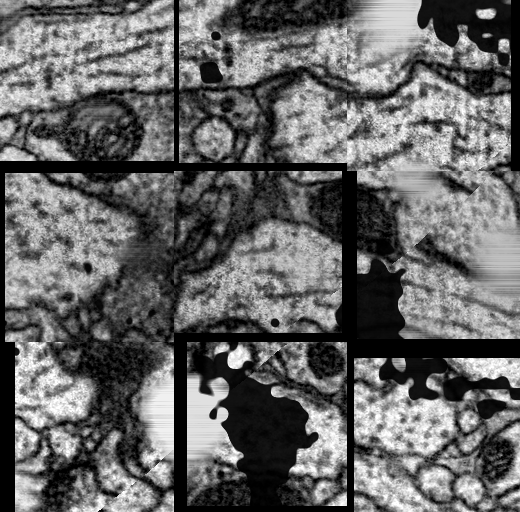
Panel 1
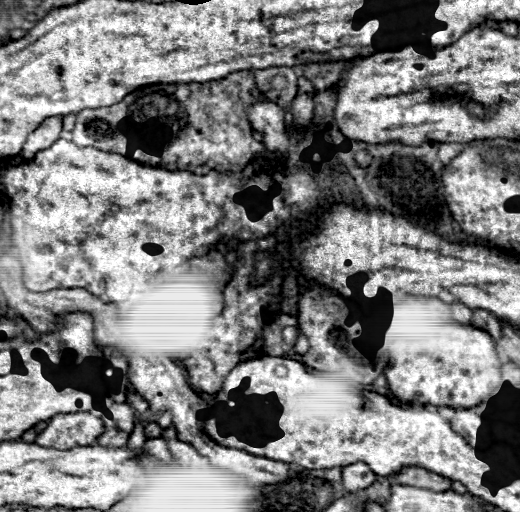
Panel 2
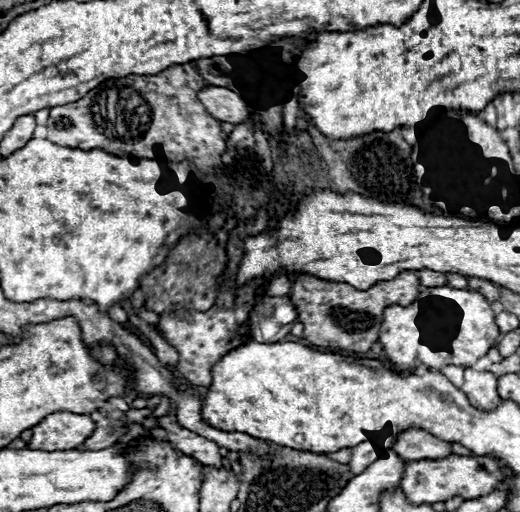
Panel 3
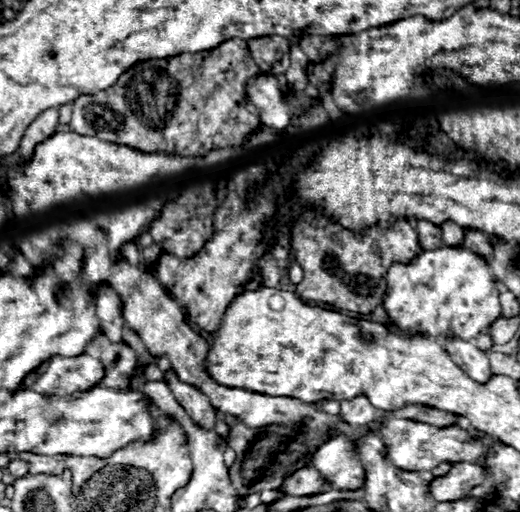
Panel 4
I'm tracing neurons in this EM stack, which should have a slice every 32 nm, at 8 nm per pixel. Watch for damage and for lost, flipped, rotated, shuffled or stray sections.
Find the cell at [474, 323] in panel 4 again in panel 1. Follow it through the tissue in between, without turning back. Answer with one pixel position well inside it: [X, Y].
[415, 417]

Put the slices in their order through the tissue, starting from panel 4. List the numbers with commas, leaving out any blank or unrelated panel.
4, 2, 3, 1

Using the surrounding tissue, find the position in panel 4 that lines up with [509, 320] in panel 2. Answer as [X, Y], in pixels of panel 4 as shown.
[502, 243]

